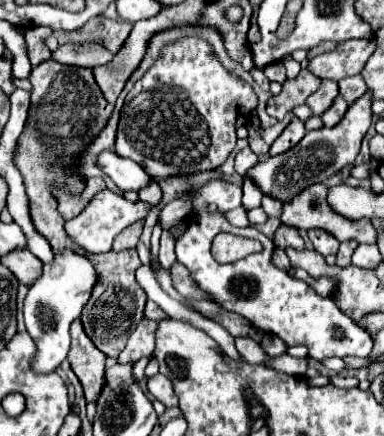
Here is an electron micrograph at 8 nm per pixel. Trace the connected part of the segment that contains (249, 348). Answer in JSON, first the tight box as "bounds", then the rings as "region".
{"bounds":[235,336,267,364],"region":[[[245,336],[245,338],[235,338],[235,346],[237,346],[239,354],[241,354],[247,362],[251,362],[251,364],[261,364],[263,360],[267,360],[263,348],[259,348],[259,344],[257,344],[253,338],[249,338],[249,336]]]}

